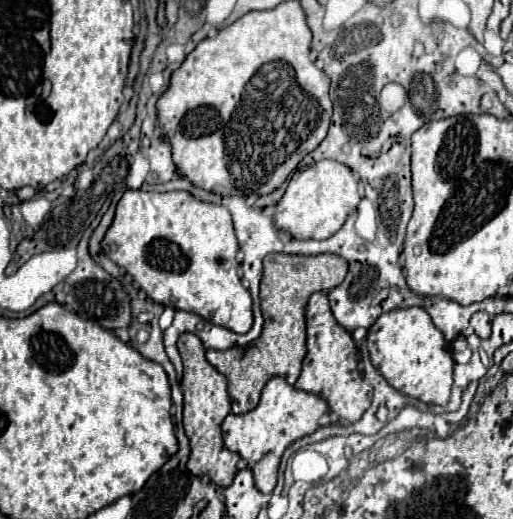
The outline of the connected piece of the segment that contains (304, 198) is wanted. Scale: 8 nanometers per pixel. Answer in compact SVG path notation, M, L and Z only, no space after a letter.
M321 160L307 170L293 172L283 198L277 202L273 220L279 230L289 232L295 240L325 240L343 226L349 212L357 208L359 200L357 180L353 178L351 168L339 162Z

